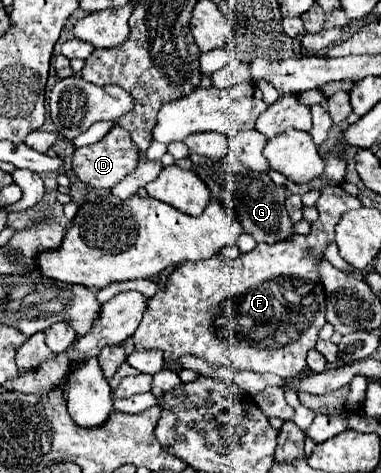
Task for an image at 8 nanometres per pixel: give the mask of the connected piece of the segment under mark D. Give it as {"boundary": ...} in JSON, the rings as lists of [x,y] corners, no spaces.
{"boundary":[[[115,126],[97,144],[77,148],[73,152],[73,174],[77,176],[79,182],[83,182],[83,184],[87,184],[91,188],[113,188],[121,178],[125,178],[129,172],[135,170],[137,162],[139,162],[139,150],[133,144],[129,132]]]}

